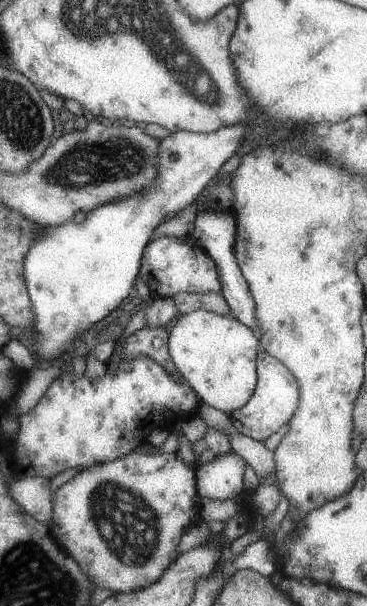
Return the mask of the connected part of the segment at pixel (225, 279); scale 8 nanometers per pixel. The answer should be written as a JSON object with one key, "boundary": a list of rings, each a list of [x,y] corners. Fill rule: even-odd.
{"boundary":[[[204,208],[196,212],[191,240],[196,246],[202,247],[207,257],[210,257],[211,261],[215,263],[215,269],[218,271],[219,291],[230,307],[230,313],[228,315],[234,317],[248,328],[257,329],[257,324],[253,317],[253,298],[250,296],[244,277],[241,275],[233,255],[235,234],[235,219],[232,214],[215,210],[214,208]]]}

